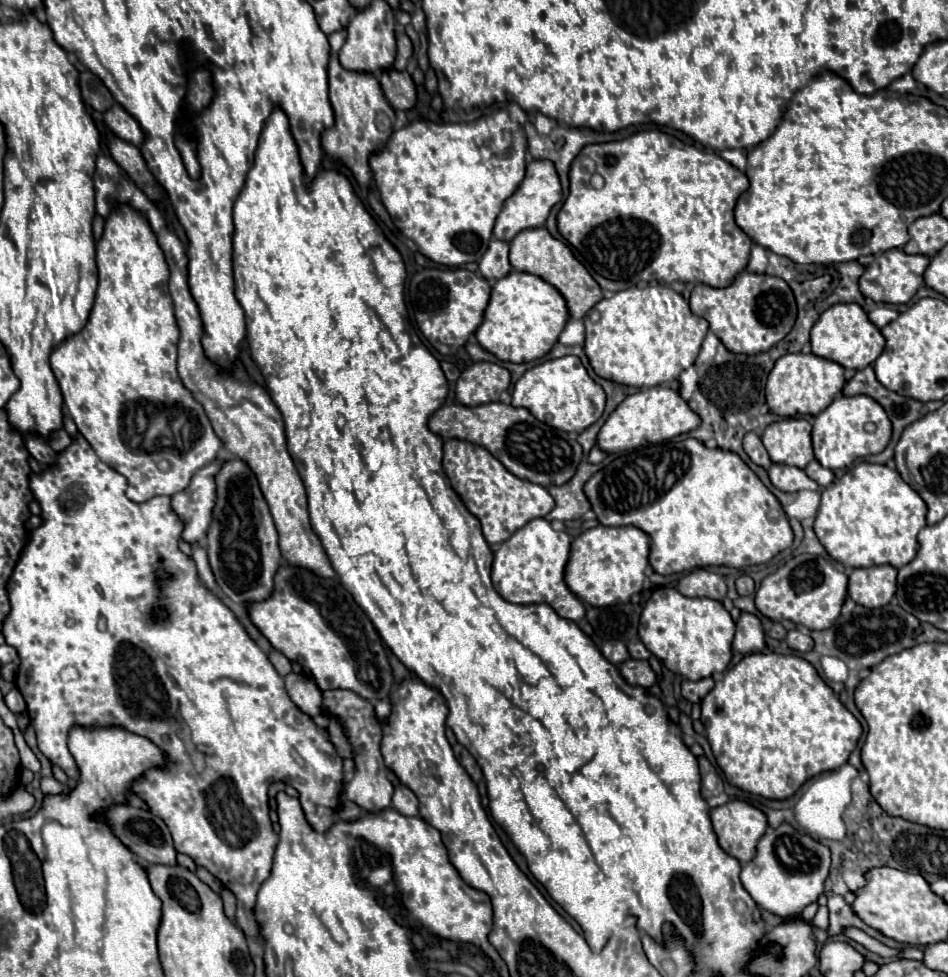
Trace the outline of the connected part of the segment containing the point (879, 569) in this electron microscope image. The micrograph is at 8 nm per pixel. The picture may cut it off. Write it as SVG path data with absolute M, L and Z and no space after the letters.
M890 565L852 569L848 577L848 597L868 609L882 607L896 593L896 573Z

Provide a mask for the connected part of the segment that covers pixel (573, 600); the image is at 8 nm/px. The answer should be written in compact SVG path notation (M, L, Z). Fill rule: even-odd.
M532 519L524 527L512 533L508 541L494 551L492 561L492 583L494 589L510 603L530 605L548 603L556 613L570 621L580 621L584 617L582 601L566 587L564 567L570 557L570 537L566 531L554 531L546 519Z

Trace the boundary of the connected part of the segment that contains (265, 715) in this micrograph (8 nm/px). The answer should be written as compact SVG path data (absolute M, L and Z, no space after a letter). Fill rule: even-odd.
M78 433L70 447L66 447L64 451L60 451L56 455L56 463L52 467L48 467L42 473L32 473L30 477L30 485L32 485L32 495L34 499L40 503L40 517L42 517L42 525L38 529L32 529L28 545L22 549L20 553L20 561L14 567L12 577L8 579L8 599L10 599L10 613L6 615L4 623L2 623L2 635L6 639L8 645L12 645L18 651L18 659L20 659L20 669L16 673L16 687L18 691L22 691L22 697L26 701L28 707L28 715L30 715L30 723L36 729L38 735L38 747L40 751L54 763L58 765L70 779L78 779L78 769L76 769L76 761L72 757L72 753L68 751L68 731L76 725L82 727L124 727L130 733L142 735L146 739L150 739L154 745L158 745L164 751L164 763L150 767L148 771L144 771L132 785L130 791L134 795L138 795L150 809L150 813L156 813L170 829L170 835L174 839L174 847L180 853L186 853L194 859L194 863L206 867L212 875L216 875L224 887L228 887L236 899L238 899L238 925L240 929L254 937L256 941L262 943L260 933L258 933L258 925L254 921L254 903L256 903L256 893L260 889L260 885L268 879L270 869L272 869L272 857L274 857L274 849L278 843L278 835L272 831L272 821L268 815L268 785L270 779L280 775L284 783L292 785L294 789L298 789L300 793L300 803L302 809L306 813L308 823L316 829L316 831L326 831L334 821L336 821L336 809L338 809L338 791L342 785L342 759L336 755L334 745L328 739L326 729L318 729L314 725L314 721L304 715L288 697L286 689L284 689L284 679L276 673L274 665L268 661L266 653L254 643L254 639L248 635L248 631L244 629L244 625L238 621L238 617L234 615L234 611L224 605L200 579L198 579L198 571L194 561L184 555L178 547L178 539L182 535L184 523L180 521L180 517L172 511L170 505L170 497L166 495L158 495L152 497L150 501L144 503L134 503L130 501L124 493L126 493L126 481L122 475L118 475L112 467L104 465L96 453L92 451L92 447L88 445L88 441ZM66 483L80 483L84 489L84 497L82 503L78 503L74 509L64 509L60 503L60 493L66 491ZM158 571L168 573L168 577L164 579L164 583L158 583ZM156 609L164 609L164 619L156 619L154 611ZM66 667L74 667L78 671L76 679L64 681L62 679L62 669ZM182 729L190 729L190 741L196 747L192 753L186 751L184 741L182 741Z

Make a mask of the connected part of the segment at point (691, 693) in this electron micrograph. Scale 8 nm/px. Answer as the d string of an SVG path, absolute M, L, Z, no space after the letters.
M706 677L706 679L698 679L698 681L688 681L684 679L682 681L682 695L692 701L692 703L700 703L704 699L704 695L712 689L714 685L714 679L712 677Z

